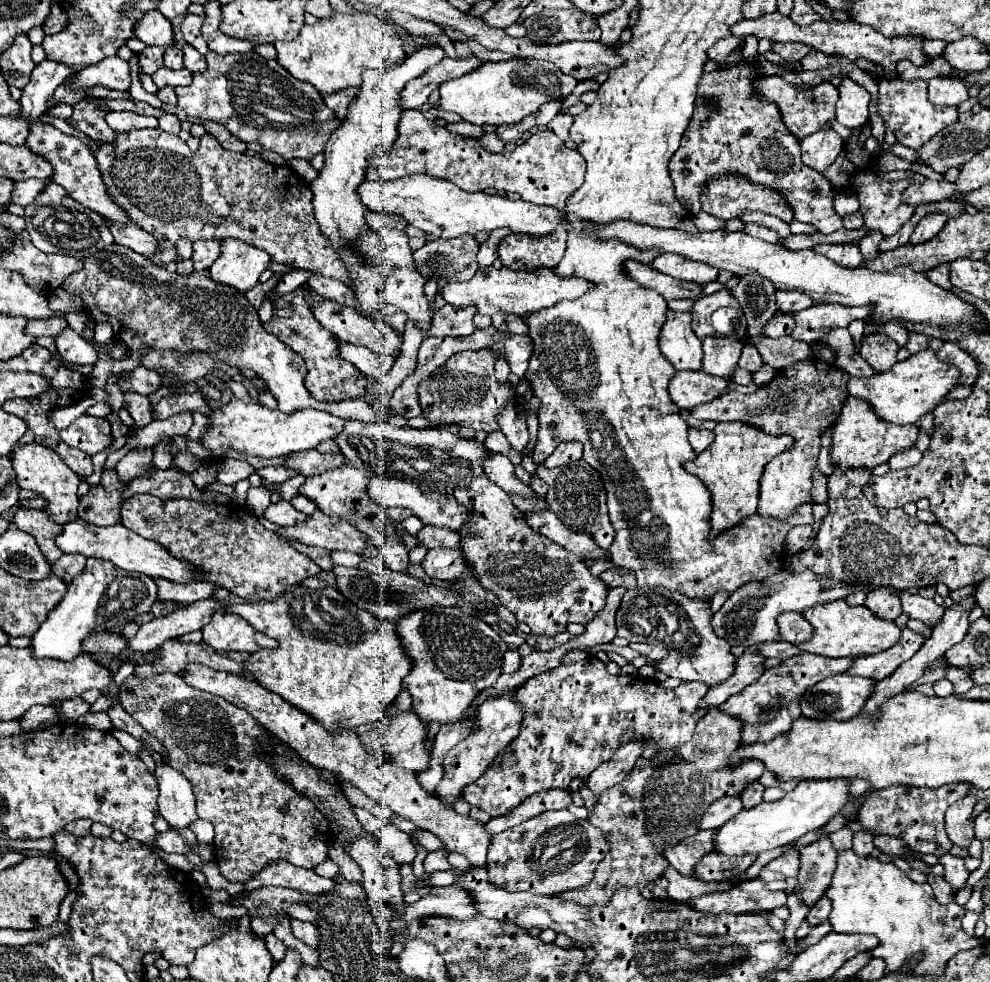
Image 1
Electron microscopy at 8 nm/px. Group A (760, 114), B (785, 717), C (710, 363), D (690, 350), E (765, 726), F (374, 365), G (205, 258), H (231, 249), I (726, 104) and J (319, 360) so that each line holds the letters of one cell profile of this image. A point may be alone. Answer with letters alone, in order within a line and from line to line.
A I
B E
C
D
F
G
H
J

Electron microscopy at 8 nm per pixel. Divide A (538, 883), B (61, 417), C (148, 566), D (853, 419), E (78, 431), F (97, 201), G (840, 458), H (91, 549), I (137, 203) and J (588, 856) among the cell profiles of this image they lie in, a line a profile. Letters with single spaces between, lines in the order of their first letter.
A J
B
C H
D G
E
F
I

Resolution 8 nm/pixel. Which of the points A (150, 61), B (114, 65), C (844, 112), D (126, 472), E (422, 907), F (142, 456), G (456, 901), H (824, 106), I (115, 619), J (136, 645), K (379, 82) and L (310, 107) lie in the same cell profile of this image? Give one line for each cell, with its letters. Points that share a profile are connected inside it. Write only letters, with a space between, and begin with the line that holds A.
A
B
C
D F
E G
H
I
J
K
L

